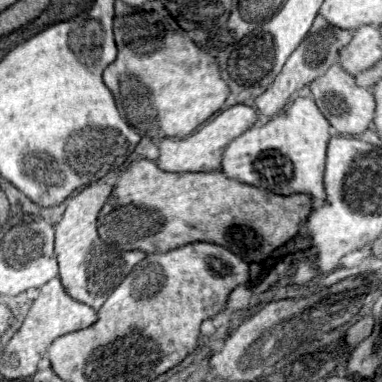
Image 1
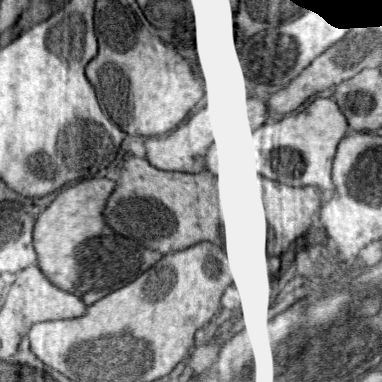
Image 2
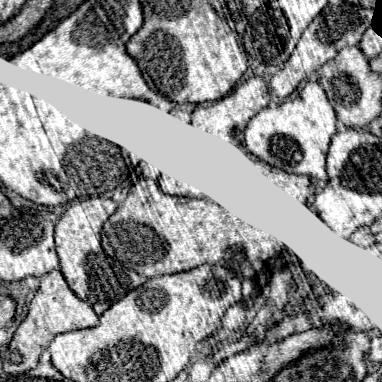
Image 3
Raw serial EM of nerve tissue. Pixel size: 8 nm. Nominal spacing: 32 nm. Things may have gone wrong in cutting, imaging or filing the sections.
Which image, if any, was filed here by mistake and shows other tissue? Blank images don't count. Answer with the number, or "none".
none

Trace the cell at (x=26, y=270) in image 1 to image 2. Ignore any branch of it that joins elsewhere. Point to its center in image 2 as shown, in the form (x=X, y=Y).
(x=2, y=246)

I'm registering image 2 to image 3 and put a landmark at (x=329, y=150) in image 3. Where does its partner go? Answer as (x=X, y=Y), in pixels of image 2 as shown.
(x=336, y=155)

